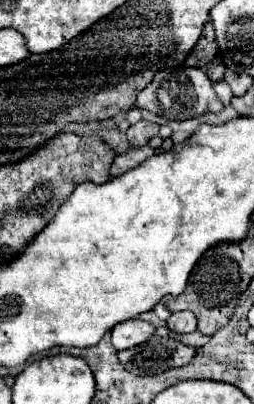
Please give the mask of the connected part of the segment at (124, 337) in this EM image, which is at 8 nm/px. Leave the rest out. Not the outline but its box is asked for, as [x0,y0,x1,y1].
[111,318,155,350]

